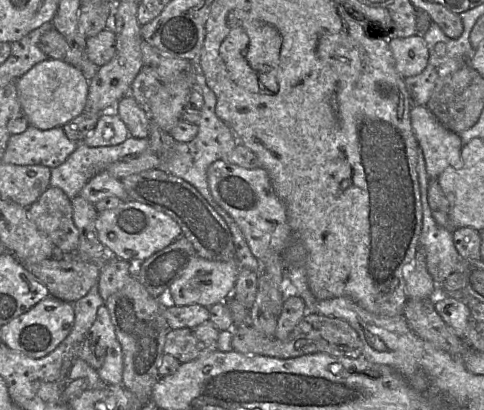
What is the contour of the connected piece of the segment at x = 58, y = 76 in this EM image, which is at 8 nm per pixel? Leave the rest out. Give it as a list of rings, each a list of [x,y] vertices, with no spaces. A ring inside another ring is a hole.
[[[47,59],[16,80],[21,110],[29,125],[40,130],[62,127],[85,111],[89,81],[83,73],[60,60]]]

